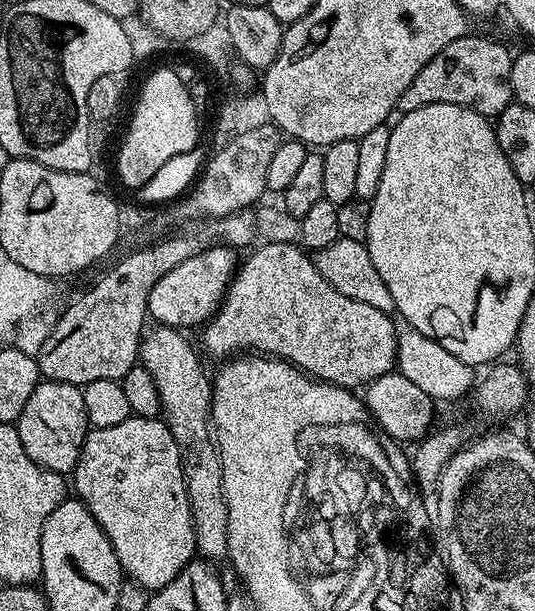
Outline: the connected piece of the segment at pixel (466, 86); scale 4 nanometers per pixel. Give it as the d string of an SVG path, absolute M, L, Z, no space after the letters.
M467 35L456 39L456 43L448 43L444 51L412 79L412 84L400 95L397 112L420 111L420 107L428 107L432 103L452 103L465 109L476 111L487 119L497 118L512 104L514 92L510 86L509 53L498 41L489 41L486 37Z

